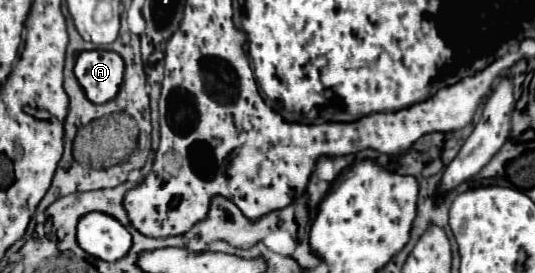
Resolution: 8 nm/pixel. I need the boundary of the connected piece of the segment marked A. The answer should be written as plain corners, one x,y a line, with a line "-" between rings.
111,50
81,52
75,64
75,76
87,98
95,104
105,104
117,96
117,88
123,82
123,70
123,58

